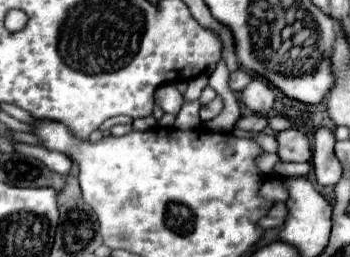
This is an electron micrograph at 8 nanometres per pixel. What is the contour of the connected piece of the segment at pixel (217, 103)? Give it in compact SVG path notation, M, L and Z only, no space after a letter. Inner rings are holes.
M215 97L209 105L203 105L201 107L201 121L209 121L213 117L217 117L223 109L223 99L221 97Z

